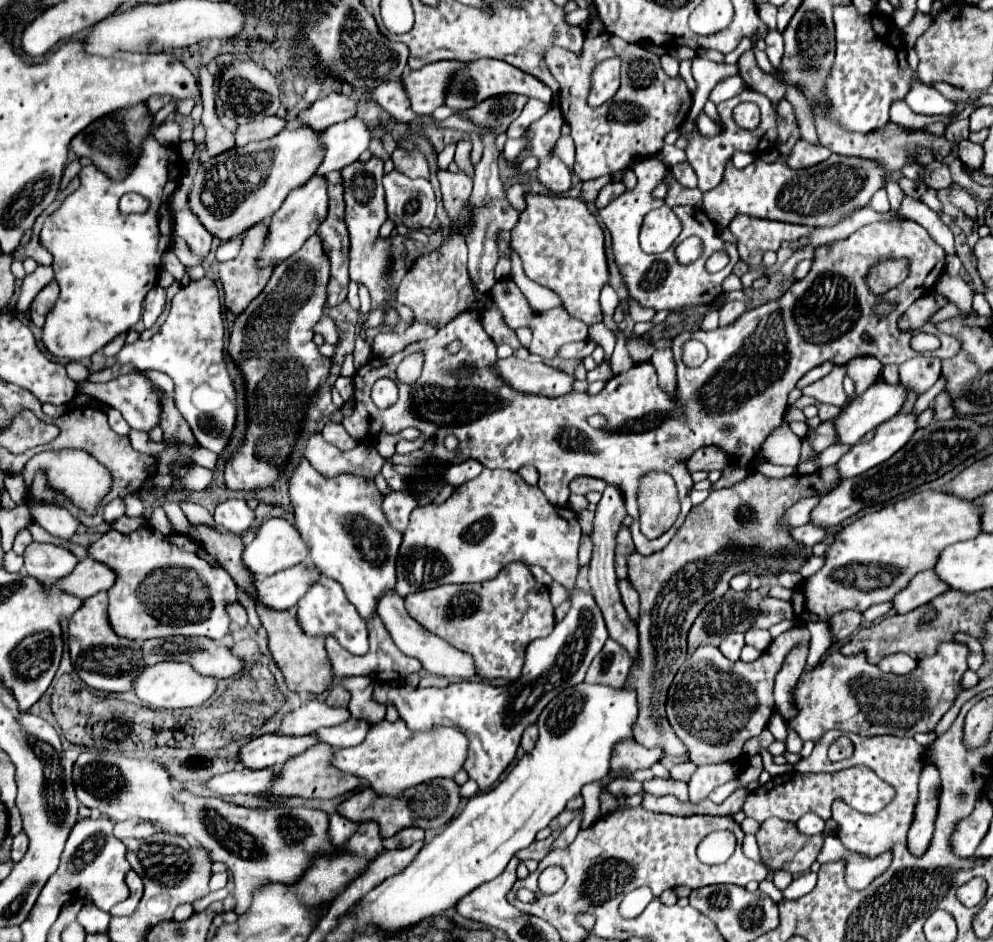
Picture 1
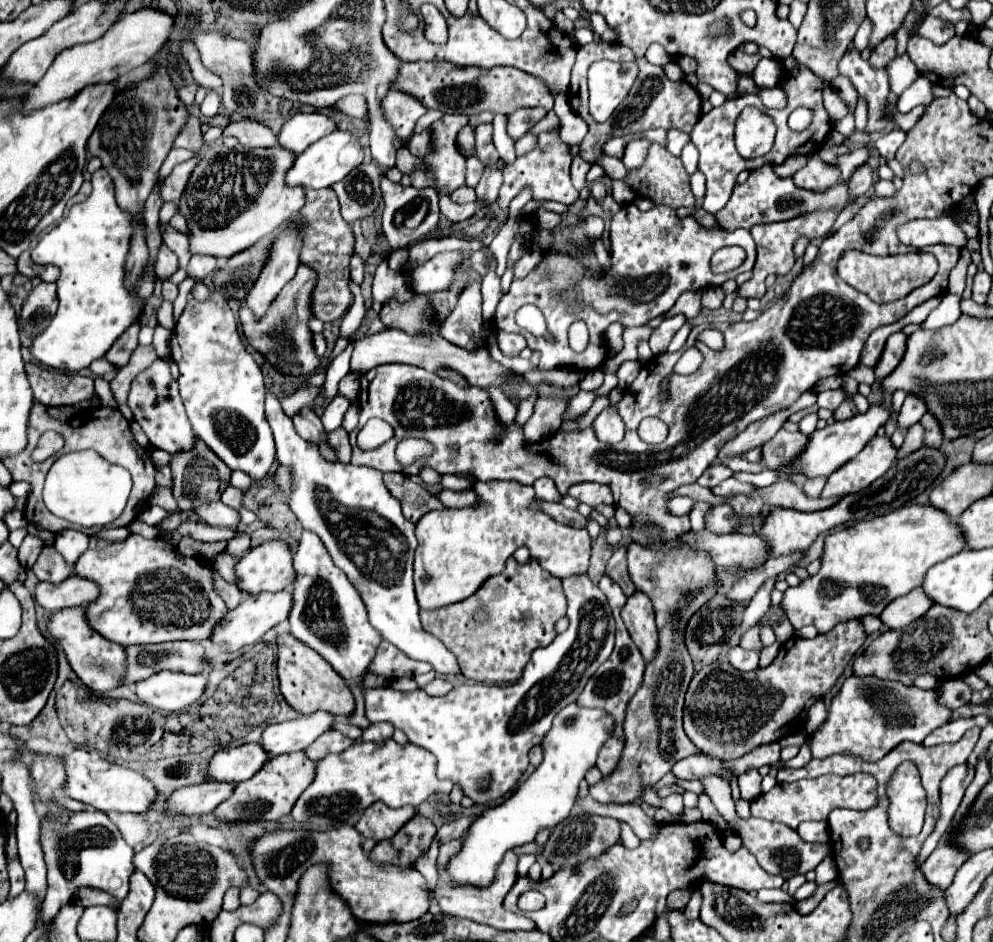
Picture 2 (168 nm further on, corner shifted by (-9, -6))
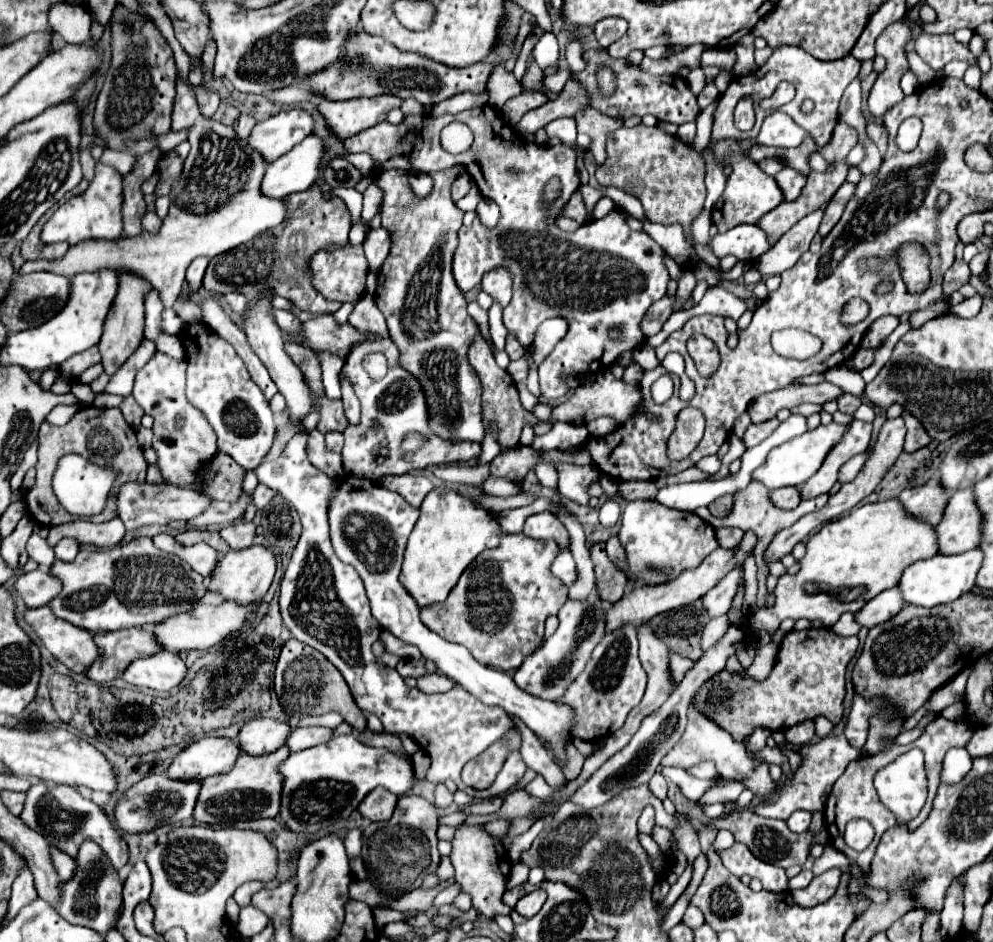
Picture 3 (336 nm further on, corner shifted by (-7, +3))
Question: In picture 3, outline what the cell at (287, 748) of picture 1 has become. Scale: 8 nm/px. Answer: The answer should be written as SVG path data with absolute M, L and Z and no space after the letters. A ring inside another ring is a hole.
M203 738L187 744L167 768L167 776L173 780L203 780L213 774L229 772L239 756L235 740L227 738Z

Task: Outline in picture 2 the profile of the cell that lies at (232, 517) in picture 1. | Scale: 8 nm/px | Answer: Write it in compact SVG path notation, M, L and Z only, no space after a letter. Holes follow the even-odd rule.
M221 501L205 503L205 505L197 507L195 511L201 517L201 521L205 521L209 525L219 525L219 527L227 527L227 529L237 529L241 525L239 511L235 511L233 507L223 505Z

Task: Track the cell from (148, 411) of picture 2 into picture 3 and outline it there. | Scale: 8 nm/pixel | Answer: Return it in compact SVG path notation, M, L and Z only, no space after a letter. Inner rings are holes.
M155 352L153 358L139 370L135 378L133 396L145 414L155 418L153 424L153 448L157 452L157 466L165 484L177 488L191 488L197 494L205 494L201 486L199 472L207 466L219 452L217 436L201 410L195 410L185 396L185 362L175 360L167 354Z

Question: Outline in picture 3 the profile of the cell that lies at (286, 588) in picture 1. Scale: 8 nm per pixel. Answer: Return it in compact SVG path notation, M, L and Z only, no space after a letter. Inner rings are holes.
M208 592L193 604L191 612L185 614L173 614L173 618L165 618L165 622L153 624L149 630L157 638L157 644L165 650L207 650L215 644L219 644L223 638L235 634L245 624L245 618L249 612L253 612L253 604L239 606L235 602L226 601L216 592Z

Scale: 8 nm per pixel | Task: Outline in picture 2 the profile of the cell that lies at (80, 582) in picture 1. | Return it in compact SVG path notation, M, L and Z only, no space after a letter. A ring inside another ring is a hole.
M71 575L59 585L39 583L35 591L35 601L47 611L61 611L67 607L91 603L91 599L99 597L99 587L91 583L91 579L79 579L79 575Z

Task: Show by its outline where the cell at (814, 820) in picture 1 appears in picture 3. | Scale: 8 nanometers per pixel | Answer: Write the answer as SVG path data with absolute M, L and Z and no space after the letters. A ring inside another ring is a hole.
M797 810L797 814L791 814L791 816L787 818L787 822L785 822L785 824L789 826L789 830L791 830L791 832L801 834L801 832L805 832L805 830L809 828L809 824L811 824L811 812Z

